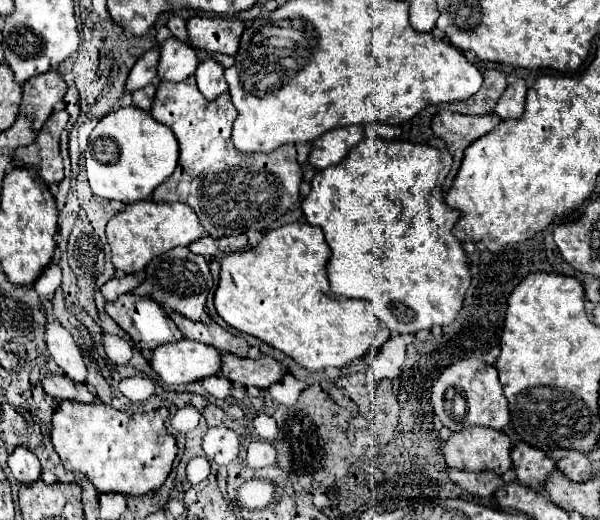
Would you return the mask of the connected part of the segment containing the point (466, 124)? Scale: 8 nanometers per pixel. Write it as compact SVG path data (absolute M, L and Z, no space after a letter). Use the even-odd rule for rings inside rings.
M440 110L434 118L432 118L432 132L436 138L444 140L448 152L454 158L452 170L448 172L446 180L444 180L444 192L448 186L452 186L452 180L460 168L462 156L464 156L464 148L468 148L474 140L478 140L480 136L484 136L486 132L490 132L492 128L496 128L500 122L498 116L494 114L486 114L486 116L462 116L462 114L454 114L450 110Z

